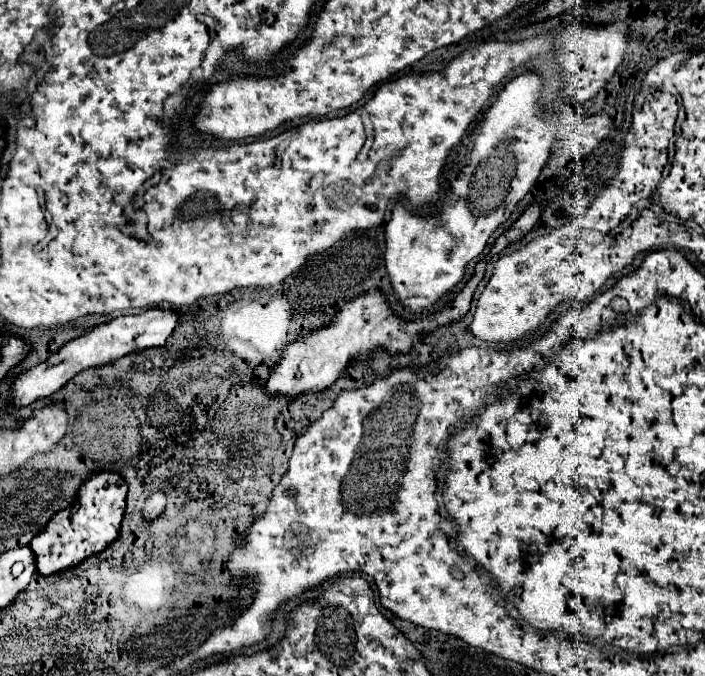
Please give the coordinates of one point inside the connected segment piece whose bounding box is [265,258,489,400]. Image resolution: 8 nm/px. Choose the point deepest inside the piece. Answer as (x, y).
(308, 365)

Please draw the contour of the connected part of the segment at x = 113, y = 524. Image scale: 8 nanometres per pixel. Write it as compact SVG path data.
M99 472L93 474L79 490L77 500L71 508L57 512L45 530L31 540L29 548L35 554L37 572L41 576L51 576L73 566L79 566L83 560L93 556L95 552L103 552L111 542L115 542L121 534L121 520L125 514L125 494L127 484L119 474Z

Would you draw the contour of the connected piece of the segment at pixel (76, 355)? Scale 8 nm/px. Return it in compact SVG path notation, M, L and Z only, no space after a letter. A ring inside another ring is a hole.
M155 308L155 310L147 310L143 314L135 314L135 316L119 316L119 318L113 318L111 322L107 322L107 324L95 326L91 332L85 332L83 336L65 344L59 350L59 354L55 352L47 362L23 372L13 384L15 406L27 406L27 404L31 404L39 398L51 396L53 392L63 388L65 382L69 382L69 378L73 378L81 370L105 366L105 364L115 362L117 358L121 358L125 354L165 344L165 340L171 336L177 322L179 322L179 318L173 310Z

